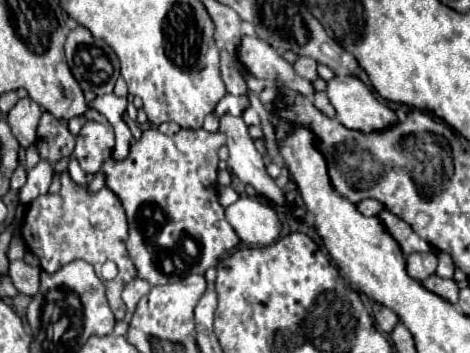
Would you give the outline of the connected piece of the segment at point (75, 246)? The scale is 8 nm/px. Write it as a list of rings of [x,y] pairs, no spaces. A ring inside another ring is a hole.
[[[61,172],[61,190],[57,194],[43,194],[43,196],[35,198],[35,202],[29,202],[25,220],[23,220],[23,228],[19,232],[21,232],[27,248],[39,258],[41,268],[45,272],[55,272],[63,264],[69,264],[73,260],[85,260],[91,266],[95,266],[95,270],[99,270],[107,260],[113,260],[119,268],[119,280],[123,284],[125,284],[123,278],[137,276],[137,270],[135,270],[131,256],[127,254],[127,248],[125,248],[125,242],[127,242],[125,210],[123,210],[119,198],[111,190],[107,190],[107,186],[101,188],[99,192],[89,192],[85,186],[73,182],[67,172]]]

